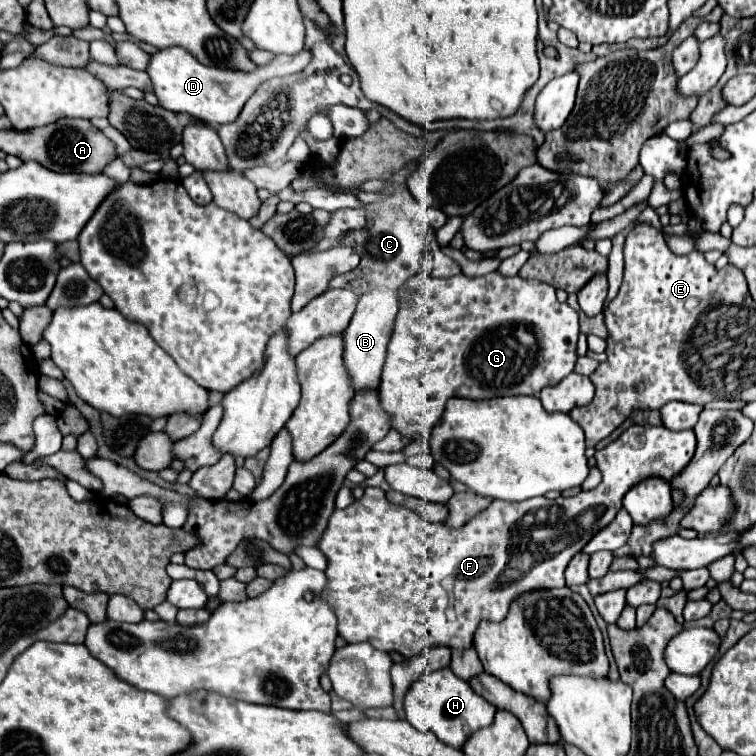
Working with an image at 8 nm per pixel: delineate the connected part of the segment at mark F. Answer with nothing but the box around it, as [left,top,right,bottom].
[318,426,696,658]

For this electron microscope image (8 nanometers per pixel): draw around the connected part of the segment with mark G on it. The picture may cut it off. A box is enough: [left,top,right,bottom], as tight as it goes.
[380,272,578,440]

